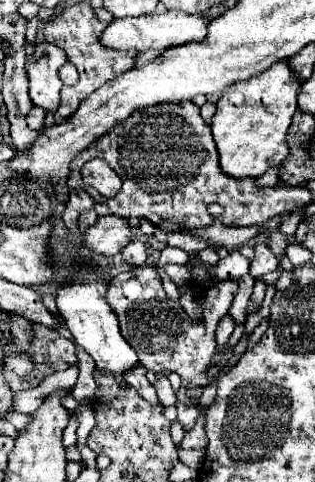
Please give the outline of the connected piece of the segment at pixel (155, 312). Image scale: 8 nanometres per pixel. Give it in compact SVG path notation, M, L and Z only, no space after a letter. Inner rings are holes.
M138 267L130 273L120 273L114 277L108 289L108 299L114 307L114 313L118 315L122 335L134 347L140 363L146 369L156 373L164 369L176 371L182 377L182 387L206 387L210 383L206 379L206 369L216 349L214 331L218 319L228 313L236 291L238 283L232 279L218 281L214 287L210 287L204 297L204 323L194 323L188 329L180 315L180 303L172 303L166 297L160 275L154 267Z

